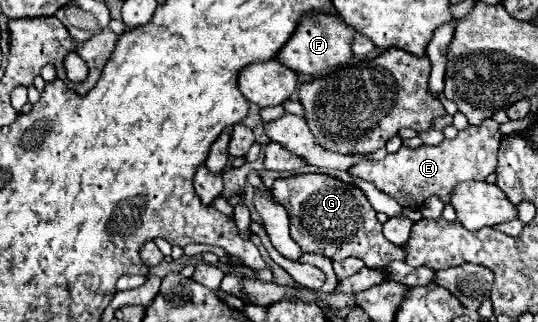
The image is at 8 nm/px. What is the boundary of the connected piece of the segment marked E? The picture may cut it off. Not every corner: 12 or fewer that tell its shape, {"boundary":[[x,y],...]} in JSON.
{"boundary":[[485,119],[437,147],[361,161],[353,177],[401,207],[495,171],[499,125]]}

